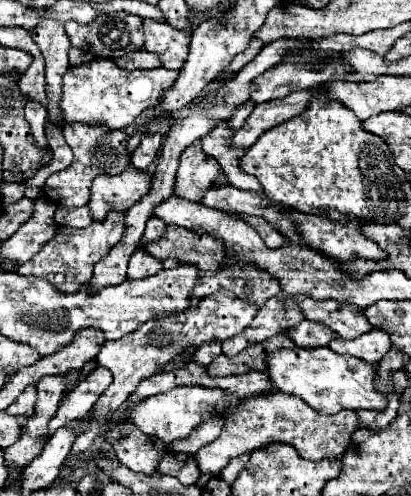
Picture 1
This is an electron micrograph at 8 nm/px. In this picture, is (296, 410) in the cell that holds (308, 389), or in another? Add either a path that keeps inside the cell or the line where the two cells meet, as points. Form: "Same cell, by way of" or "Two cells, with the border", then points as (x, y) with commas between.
Two cells, with the border (274, 390), (299, 397), (306, 405), (324, 415), (335, 415), (344, 409), (357, 412)

